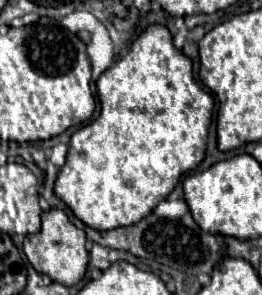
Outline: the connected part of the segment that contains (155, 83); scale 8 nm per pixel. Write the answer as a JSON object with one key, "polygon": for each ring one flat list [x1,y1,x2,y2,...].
{"polygon":[[153,24,141,32,127,54,99,76,96,86,101,114,71,136,67,162,55,182,55,194,83,224,95,230,113,230,143,220,171,194,181,174,199,166,205,156,215,100,197,84,193,78,193,62,175,48,171,32,161,24]]}

